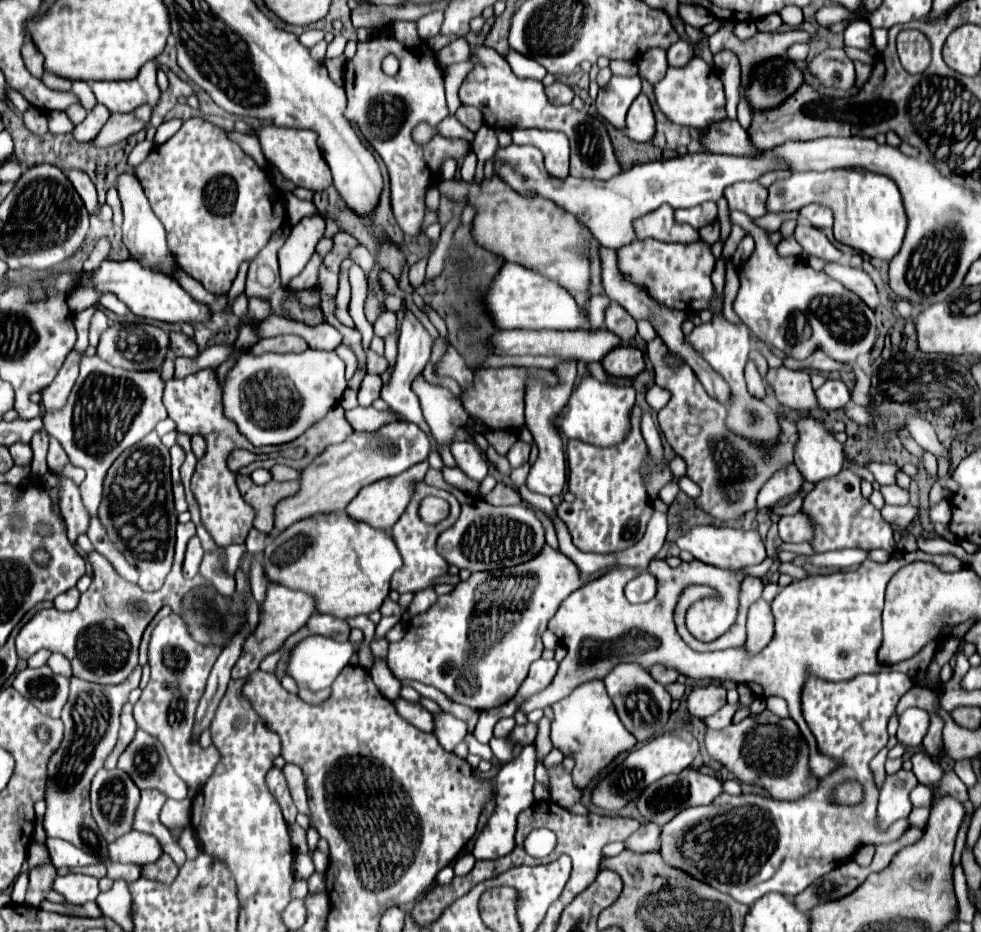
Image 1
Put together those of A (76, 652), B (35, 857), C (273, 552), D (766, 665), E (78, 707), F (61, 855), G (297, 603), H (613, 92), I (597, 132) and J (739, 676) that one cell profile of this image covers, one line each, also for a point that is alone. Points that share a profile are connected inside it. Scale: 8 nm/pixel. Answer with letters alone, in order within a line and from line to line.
A
B
C
D J
E
F
G
H
I

